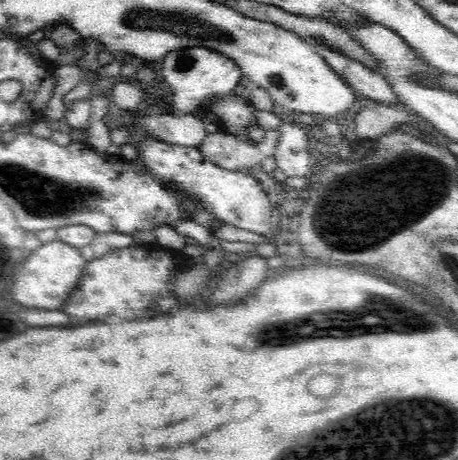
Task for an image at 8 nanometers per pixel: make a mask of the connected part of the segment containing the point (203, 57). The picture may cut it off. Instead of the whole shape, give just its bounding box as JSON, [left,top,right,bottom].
[162,47,242,116]

